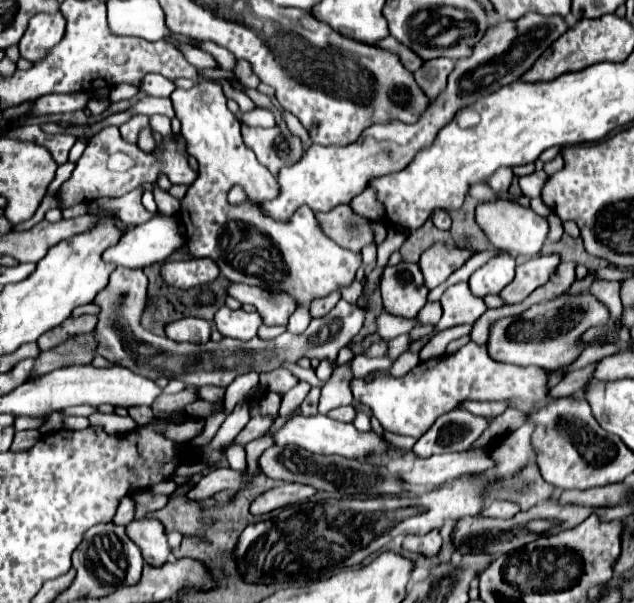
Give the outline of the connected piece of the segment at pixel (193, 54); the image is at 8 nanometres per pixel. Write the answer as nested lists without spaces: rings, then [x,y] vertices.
[[[169,38],[169,42],[177,44],[179,50],[185,54],[185,58],[195,66],[195,68],[219,68],[219,64],[215,62],[215,58],[209,54],[209,52],[203,52],[201,48],[193,48],[193,46],[187,46],[187,44],[181,44],[181,42],[175,42]]]

